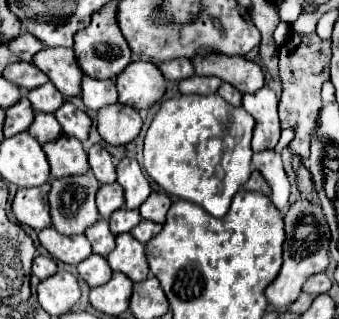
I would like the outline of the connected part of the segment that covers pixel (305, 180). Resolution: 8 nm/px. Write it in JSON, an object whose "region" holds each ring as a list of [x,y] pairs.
{"region":[[[303,164],[299,166],[297,182],[299,182],[299,188],[301,188],[301,194],[303,194],[303,198],[307,198],[307,200],[313,200],[313,196],[311,196],[311,190],[313,190],[313,186],[311,186],[311,174],[309,174],[309,170],[307,170]]]}

